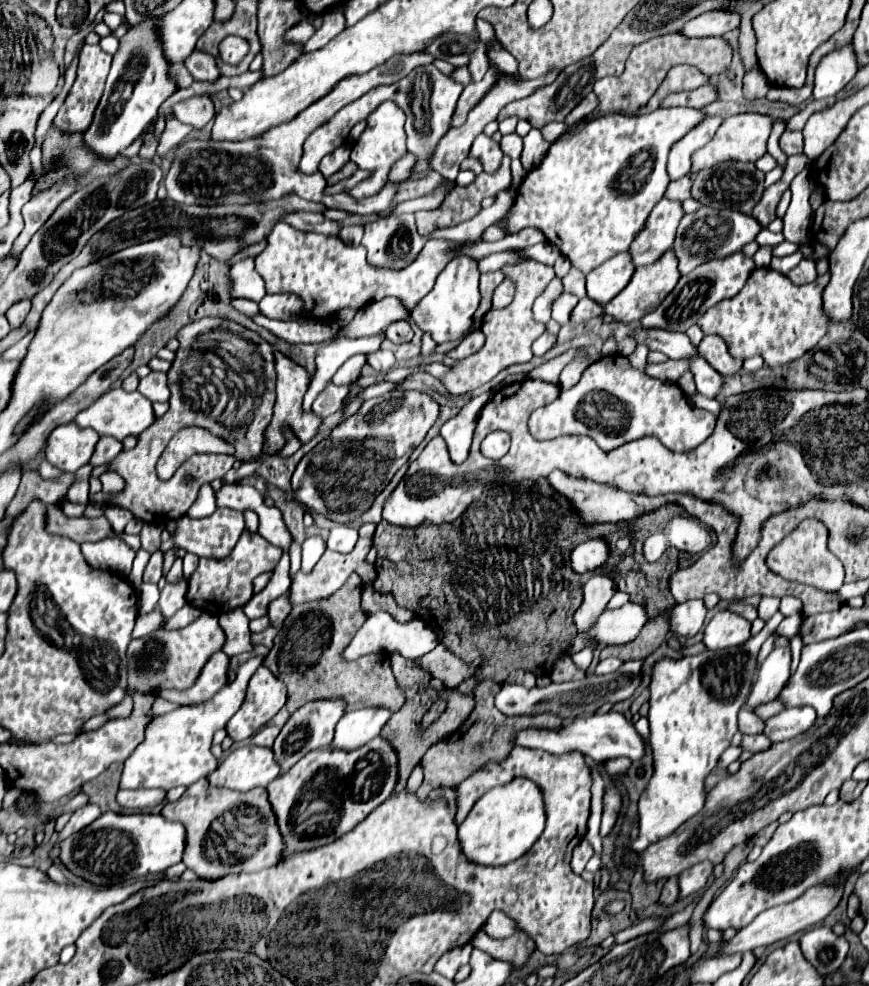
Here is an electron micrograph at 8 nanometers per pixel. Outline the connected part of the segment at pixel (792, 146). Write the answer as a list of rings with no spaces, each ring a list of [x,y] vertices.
[[[786,130],[780,136],[780,148],[782,148],[782,152],[786,156],[800,154],[802,152],[802,134],[800,132],[792,132],[792,130]]]

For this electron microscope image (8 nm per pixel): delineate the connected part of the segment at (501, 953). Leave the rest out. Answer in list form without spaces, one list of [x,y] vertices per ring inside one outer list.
[[[478,932],[476,938],[472,940],[474,948],[480,948],[484,952],[488,952],[490,956],[502,960],[502,962],[510,962],[514,970],[522,968],[524,964],[528,964],[532,952],[536,950],[534,940],[526,934],[526,932],[516,932],[510,938],[502,938],[502,940],[494,940],[490,938],[486,932]]]

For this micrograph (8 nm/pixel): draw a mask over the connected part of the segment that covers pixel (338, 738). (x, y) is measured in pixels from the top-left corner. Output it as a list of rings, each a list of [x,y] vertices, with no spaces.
[[[362,708],[348,712],[336,724],[336,734],[330,746],[336,750],[356,750],[376,738],[388,718],[390,710],[384,708]]]

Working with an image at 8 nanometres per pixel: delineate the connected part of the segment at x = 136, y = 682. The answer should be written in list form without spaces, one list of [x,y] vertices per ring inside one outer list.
[[[204,612],[198,620],[188,624],[180,630],[164,630],[158,628],[148,636],[134,638],[126,650],[128,658],[128,688],[126,696],[120,704],[112,706],[106,716],[108,720],[114,718],[128,718],[134,710],[134,692],[138,694],[150,694],[158,698],[158,692],[162,688],[174,688],[174,690],[188,690],[196,678],[200,676],[204,664],[208,658],[216,652],[220,652],[226,644],[226,634],[218,624],[218,616]]]

